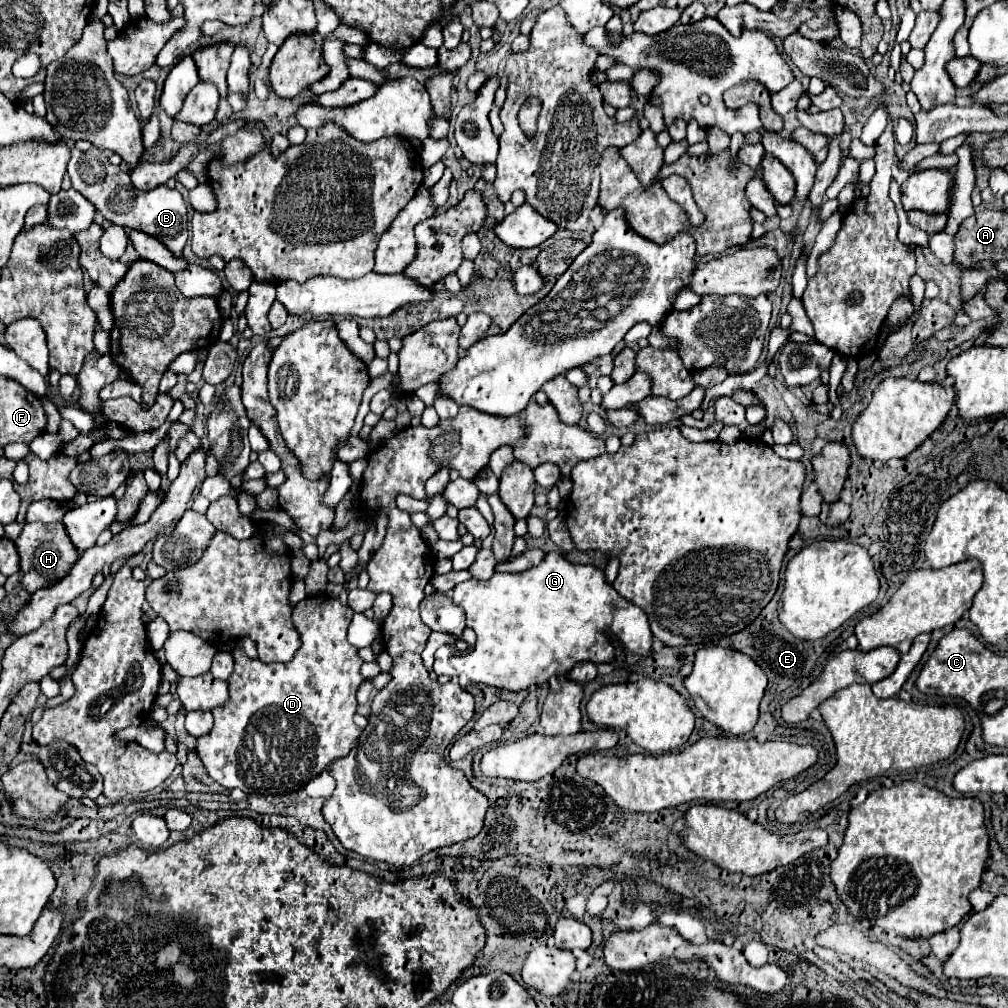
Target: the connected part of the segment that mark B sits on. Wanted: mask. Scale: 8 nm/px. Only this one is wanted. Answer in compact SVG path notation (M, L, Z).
M71 147L71 161L67 167L67 173L73 181L73 189L79 191L87 201L95 205L95 209L111 223L117 223L121 227L139 229L143 233L153 235L159 239L173 255L181 255L185 243L187 243L187 207L177 189L169 189L165 185L159 185L151 191L135 191L129 185L129 173L123 167L115 167L107 161L107 153L91 147L87 153Z

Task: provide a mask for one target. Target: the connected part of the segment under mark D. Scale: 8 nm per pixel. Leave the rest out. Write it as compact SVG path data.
M327 595L307 597L293 609L293 621L301 637L301 647L289 663L267 665L259 659L249 659L239 647L231 651L235 669L227 679L229 699L213 709L215 727L209 735L197 737L195 747L211 779L227 789L239 787L243 793L283 795L287 791L301 789L335 759L341 759L351 751L353 743L361 735L361 729L353 721L357 711L355 693L365 679L361 675L363 659L359 657L359 649L347 641L347 627L353 613L355 611L339 599Z

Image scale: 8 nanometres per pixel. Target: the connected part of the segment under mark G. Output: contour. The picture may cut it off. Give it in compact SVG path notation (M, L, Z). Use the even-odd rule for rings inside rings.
M551 551L551 553L545 553L545 559L537 565L537 567L531 567L523 573L495 573L489 581L477 581L477 579L469 579L469 581L463 581L459 585L455 585L453 589L453 601L457 605L461 605L467 613L467 627L471 627L475 633L477 633L477 645L475 645L475 651L471 651L469 655L456 656L450 654L450 646L443 645L435 652L435 660L433 669L437 675L451 675L451 677L457 677L457 675L467 675L471 681L475 683L487 683L487 685L495 685L499 689L509 689L509 691L525 691L525 689L531 689L533 685L541 685L541 683L547 683L549 677L557 675L567 675L571 671L571 667L579 661L591 661L591 663L611 663L615 659L615 649L609 641L609 635L613 633L625 649L633 651L635 655L649 655L651 651L651 629L649 629L649 623L647 623L647 617L645 617L645 611L639 609L637 605L629 603L627 599L623 599L607 581L605 581L605 575L601 569L593 569L591 565L573 565L569 563L559 551Z

